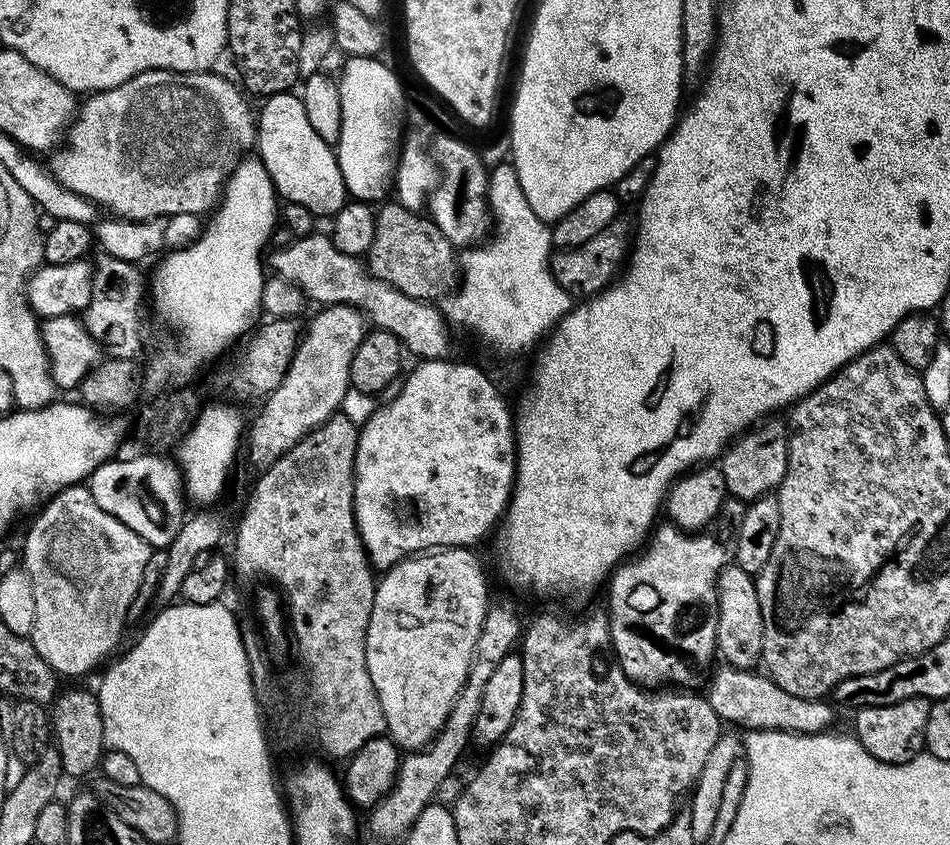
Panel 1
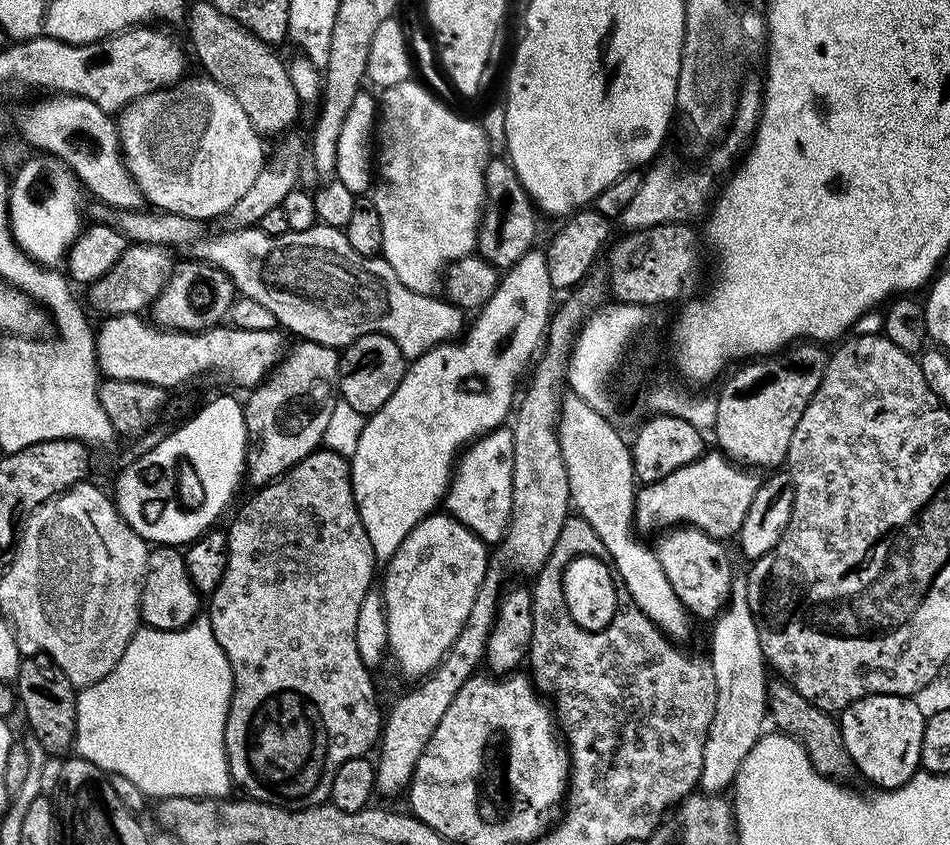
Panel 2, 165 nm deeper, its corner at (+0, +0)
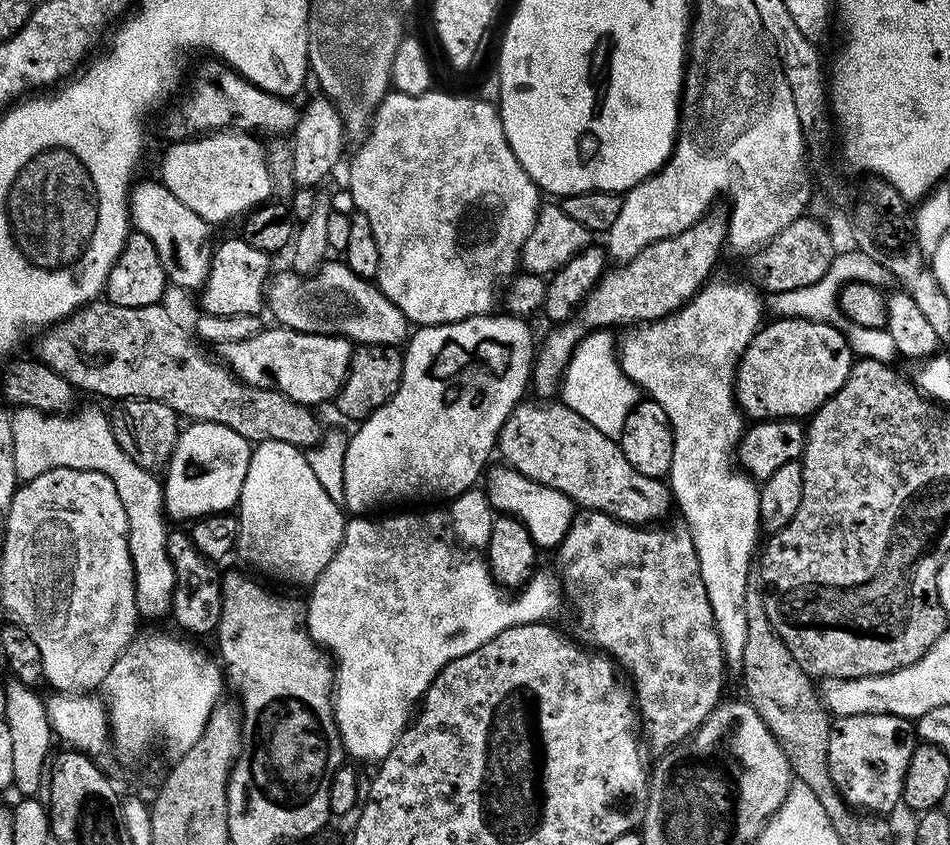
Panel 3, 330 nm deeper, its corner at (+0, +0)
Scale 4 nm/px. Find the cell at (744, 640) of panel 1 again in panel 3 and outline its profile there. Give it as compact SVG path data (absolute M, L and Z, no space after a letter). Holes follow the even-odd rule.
M536 398L525 399L512 411L510 418L500 431L498 441L498 456L505 465L517 468L526 478L539 484L550 486L572 500L573 505L590 512L605 512L615 520L637 526L647 525L649 522L660 522L673 507L672 493L663 479L655 480L646 474L638 474L630 462L626 462L626 454L622 454L619 443L612 440L603 428L590 426L582 414L570 410L563 402L541 402Z

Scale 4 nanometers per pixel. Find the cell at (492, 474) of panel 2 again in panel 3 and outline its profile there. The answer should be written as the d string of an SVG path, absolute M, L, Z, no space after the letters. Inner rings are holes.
M499 466L488 476L486 491L488 500L492 503L497 513L505 516L513 516L521 520L530 530L532 541L541 549L555 549L564 541L568 527L572 524L574 505L566 494L554 490L545 484L534 482L526 478L517 468L511 466Z

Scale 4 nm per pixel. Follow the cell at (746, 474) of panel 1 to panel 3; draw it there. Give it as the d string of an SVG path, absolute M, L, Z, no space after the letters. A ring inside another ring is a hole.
M800 319L765 323L736 365L736 407L753 421L811 417L846 382L854 355L839 327Z

